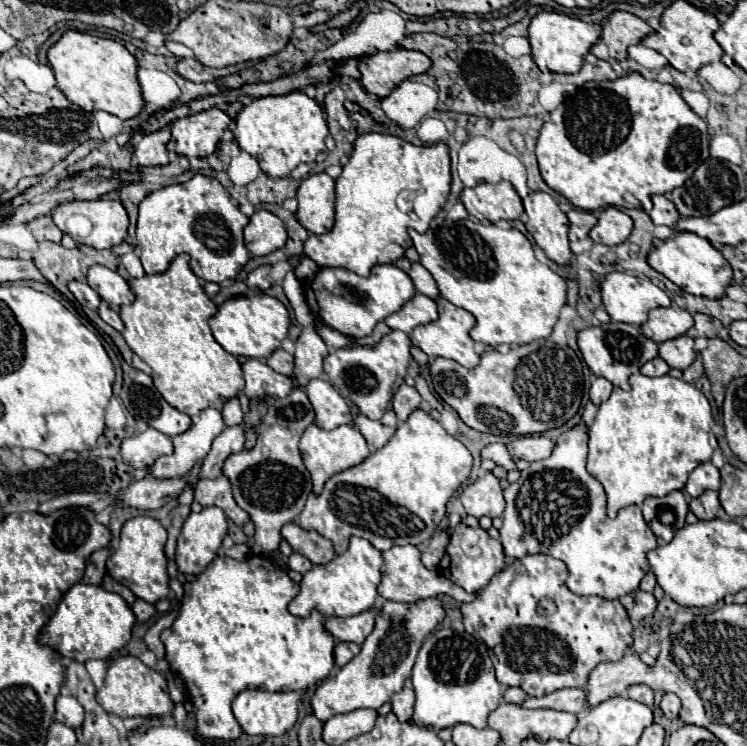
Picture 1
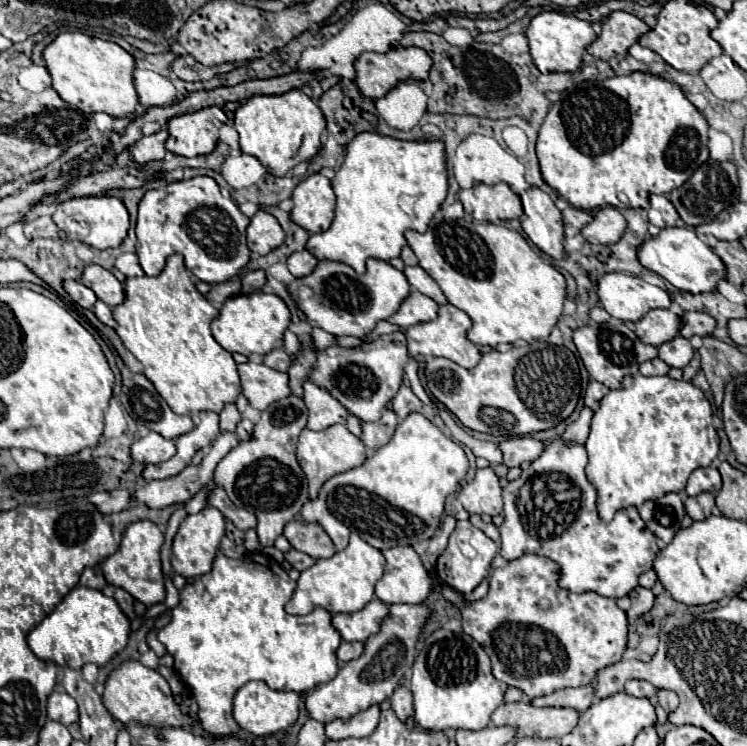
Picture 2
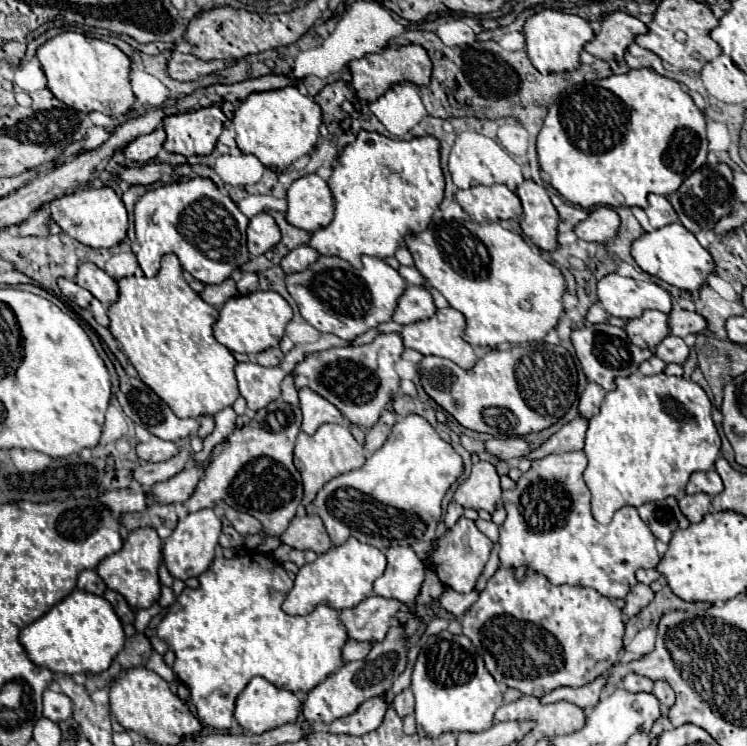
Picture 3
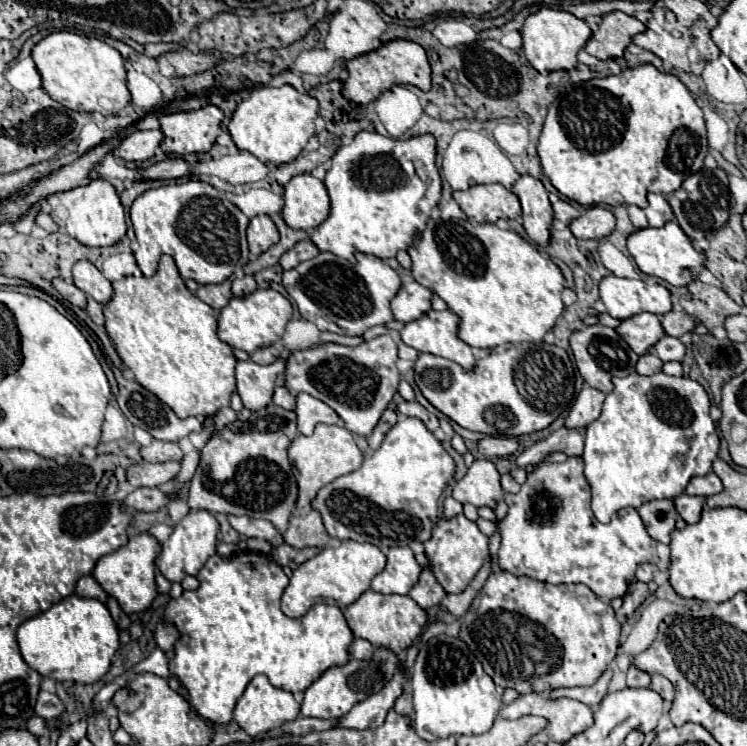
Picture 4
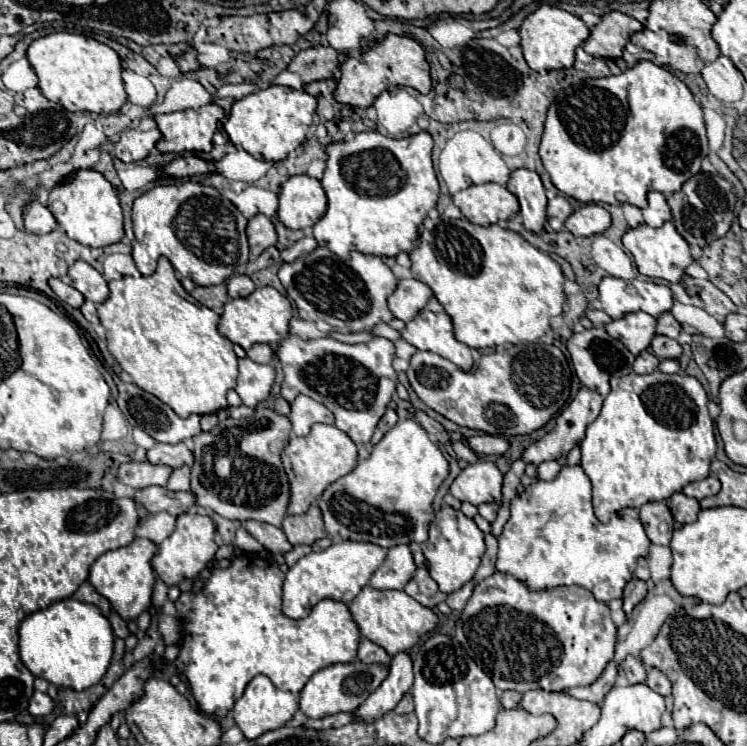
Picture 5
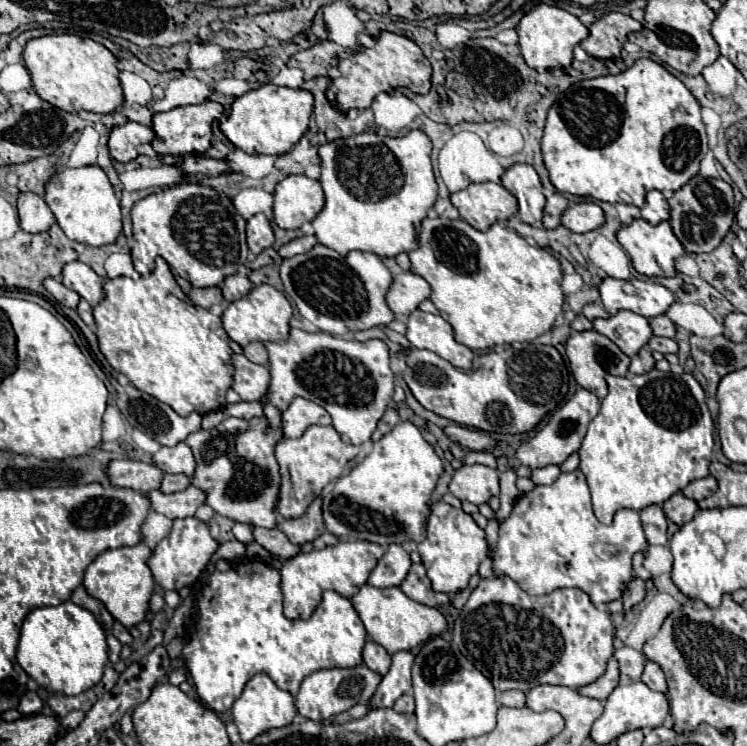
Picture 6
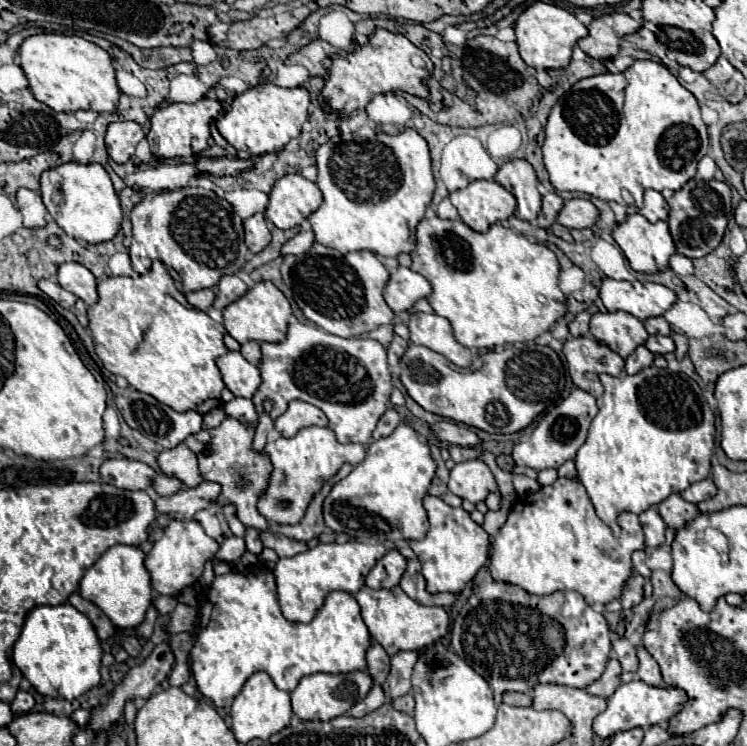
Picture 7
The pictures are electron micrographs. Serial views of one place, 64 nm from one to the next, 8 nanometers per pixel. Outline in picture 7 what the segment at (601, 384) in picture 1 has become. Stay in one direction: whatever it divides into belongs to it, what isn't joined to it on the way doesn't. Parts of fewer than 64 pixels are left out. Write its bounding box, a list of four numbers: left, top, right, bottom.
[512,388,598,470]

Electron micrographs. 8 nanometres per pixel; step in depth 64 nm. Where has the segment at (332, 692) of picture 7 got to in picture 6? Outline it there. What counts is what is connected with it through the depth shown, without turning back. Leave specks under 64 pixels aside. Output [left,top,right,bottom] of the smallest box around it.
[296,666,382,722]

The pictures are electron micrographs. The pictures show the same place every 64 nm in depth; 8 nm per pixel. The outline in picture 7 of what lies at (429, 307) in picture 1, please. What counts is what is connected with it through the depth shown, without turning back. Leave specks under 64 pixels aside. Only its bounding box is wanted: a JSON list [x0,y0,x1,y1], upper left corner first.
[384,266,432,314]

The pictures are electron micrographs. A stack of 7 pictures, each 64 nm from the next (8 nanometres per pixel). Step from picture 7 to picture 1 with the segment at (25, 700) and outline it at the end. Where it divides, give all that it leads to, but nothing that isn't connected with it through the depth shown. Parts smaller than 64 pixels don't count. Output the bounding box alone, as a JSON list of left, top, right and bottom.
[56,696,84,728]

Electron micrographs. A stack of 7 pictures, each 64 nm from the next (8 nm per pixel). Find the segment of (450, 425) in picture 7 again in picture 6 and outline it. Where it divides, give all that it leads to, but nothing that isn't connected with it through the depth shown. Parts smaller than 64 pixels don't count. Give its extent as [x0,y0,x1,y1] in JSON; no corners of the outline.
[444,424,496,450]

